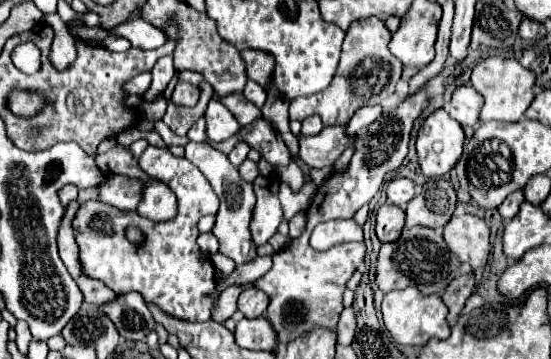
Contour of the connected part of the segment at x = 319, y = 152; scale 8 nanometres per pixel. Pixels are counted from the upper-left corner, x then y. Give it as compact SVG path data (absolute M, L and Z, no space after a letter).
M325 127L319 135L299 137L299 157L309 167L331 167L351 141L353 139L347 139L345 135L345 127Z

